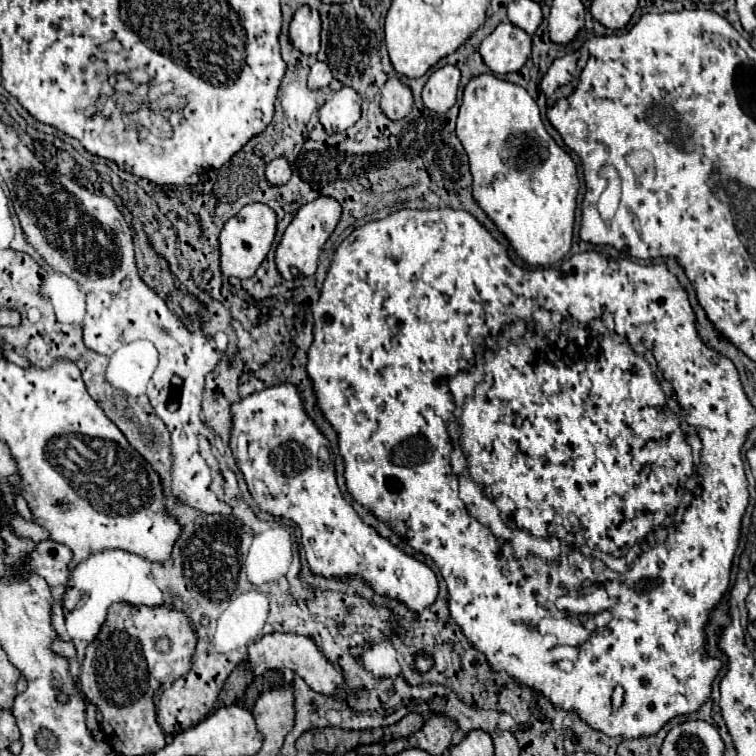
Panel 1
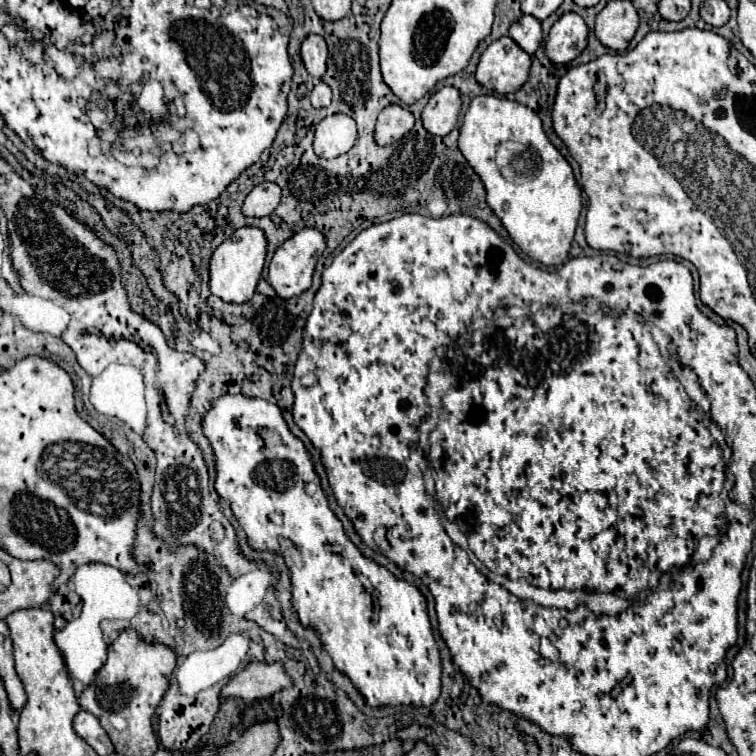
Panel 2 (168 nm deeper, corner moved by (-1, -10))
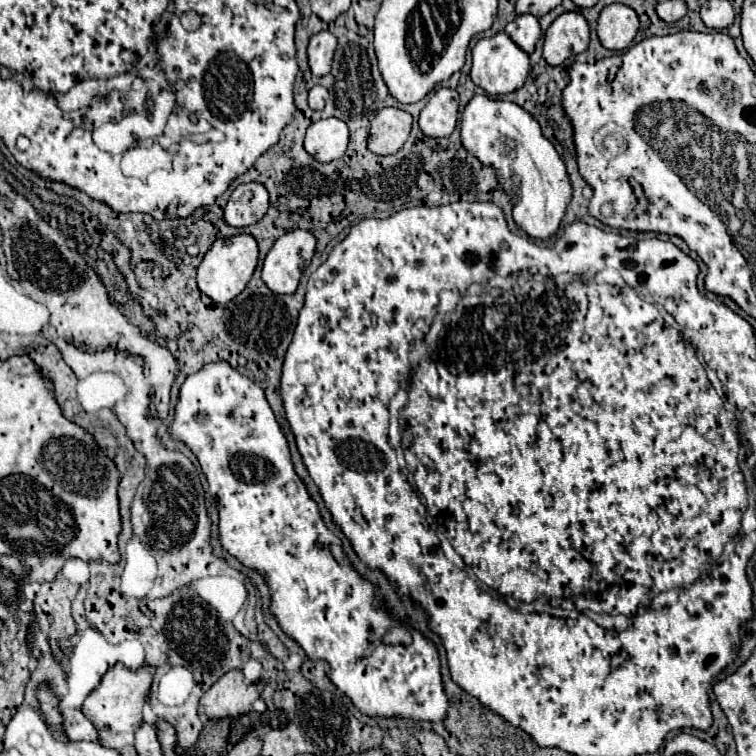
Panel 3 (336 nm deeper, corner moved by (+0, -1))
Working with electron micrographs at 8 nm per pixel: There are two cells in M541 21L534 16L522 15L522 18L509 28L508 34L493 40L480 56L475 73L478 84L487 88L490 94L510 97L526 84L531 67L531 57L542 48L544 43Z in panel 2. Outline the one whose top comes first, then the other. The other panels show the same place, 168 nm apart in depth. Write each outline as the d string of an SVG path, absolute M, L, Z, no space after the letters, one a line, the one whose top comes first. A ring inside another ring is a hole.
M522 15L522 18L509 28L508 36L533 57L534 53L542 48L544 43L541 21L534 16Z
M504 35L482 52L475 77L490 94L510 97L526 84L530 67L531 56Z

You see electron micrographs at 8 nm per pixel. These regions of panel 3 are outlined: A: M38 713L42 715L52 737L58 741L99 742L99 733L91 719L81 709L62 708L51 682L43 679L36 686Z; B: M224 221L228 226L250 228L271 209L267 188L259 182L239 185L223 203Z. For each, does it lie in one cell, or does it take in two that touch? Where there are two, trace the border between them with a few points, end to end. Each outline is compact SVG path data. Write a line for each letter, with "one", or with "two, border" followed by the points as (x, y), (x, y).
A: two, border (63, 709), (61, 712), (64, 733), (69, 739)
B: one

